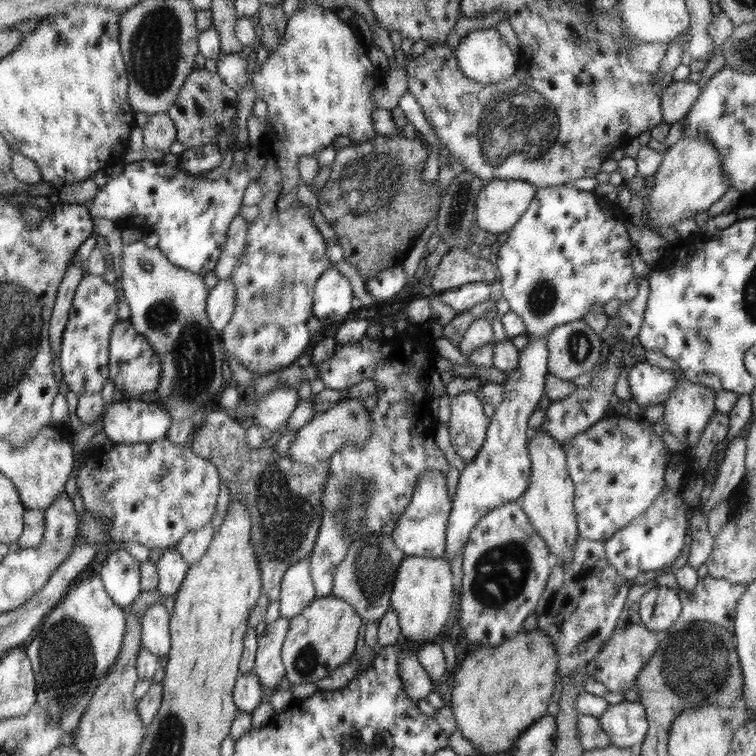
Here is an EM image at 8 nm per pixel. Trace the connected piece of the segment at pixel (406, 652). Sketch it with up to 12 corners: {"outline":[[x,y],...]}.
{"outline":[[403,648],[399,673],[417,703],[437,688],[411,648]]}

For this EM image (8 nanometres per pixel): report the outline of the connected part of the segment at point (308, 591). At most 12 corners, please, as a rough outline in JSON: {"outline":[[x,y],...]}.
{"outline":[[310,561],[281,582],[281,616],[297,617],[317,597]]}

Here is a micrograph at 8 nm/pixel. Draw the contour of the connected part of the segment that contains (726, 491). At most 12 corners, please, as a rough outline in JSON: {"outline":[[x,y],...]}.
{"outline":[[746,437],[733,438],[714,479],[707,514],[743,482]]}

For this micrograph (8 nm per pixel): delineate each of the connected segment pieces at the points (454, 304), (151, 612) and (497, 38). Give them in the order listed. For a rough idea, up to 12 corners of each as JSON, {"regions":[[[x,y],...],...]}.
{"regions":[[[475,282],[441,291],[457,315],[490,299],[490,283]],[[161,602],[141,615],[141,646],[159,657],[171,647]],[[496,28],[460,40],[453,55],[478,85],[514,76],[518,57]]]}

